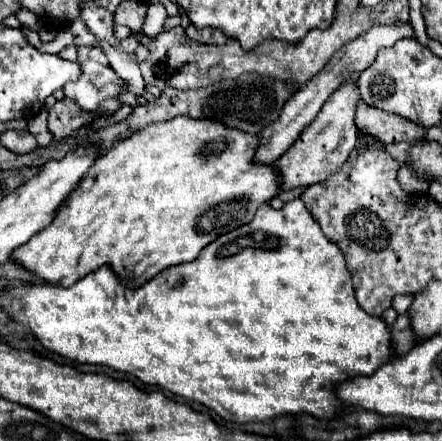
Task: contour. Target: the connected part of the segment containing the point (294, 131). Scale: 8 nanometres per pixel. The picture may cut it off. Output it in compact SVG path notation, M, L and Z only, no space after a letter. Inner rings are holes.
M409 22L401 24L377 24L377 28L369 28L369 32L365 32L365 36L357 36L355 40L347 42L345 48L339 48L333 56L333 60L329 60L329 64L317 72L317 76L313 76L313 80L309 80L305 86L301 86L287 102L285 108L281 110L281 116L271 122L269 126L263 128L261 132L261 144L255 152L255 162L259 164L271 164L275 162L281 154L287 152L287 148L291 148L291 144L297 140L297 136L313 122L313 118L317 116L317 112L321 110L321 106L325 104L325 100L339 88L339 84L343 80L355 80L359 78L359 74L375 60L377 50L385 48L385 46L393 46L397 40L401 38L411 38L413 36L413 26Z

